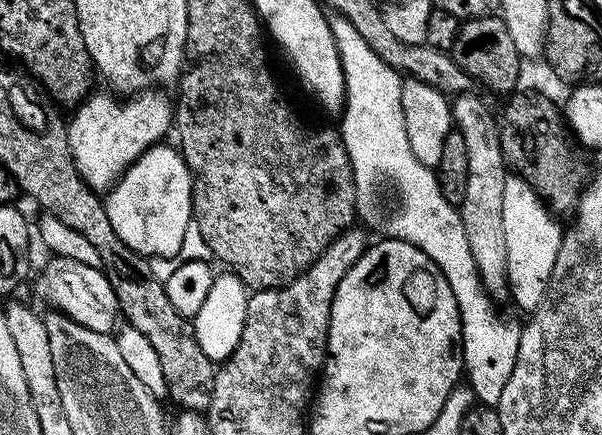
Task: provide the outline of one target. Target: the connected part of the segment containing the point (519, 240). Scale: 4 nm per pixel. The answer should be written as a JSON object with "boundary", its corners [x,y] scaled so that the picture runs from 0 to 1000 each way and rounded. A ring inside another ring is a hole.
{"boundary":[[[852,421],[847,451],[849,455],[839,457],[834,483],[847,618],[847,680],[852,692],[857,687],[860,706],[872,708],[872,720],[882,722],[895,708],[910,669],[917,602],[930,572],[934,524],[932,517],[924,517],[925,499],[877,423]],[[850,451],[857,460],[850,460]]]}

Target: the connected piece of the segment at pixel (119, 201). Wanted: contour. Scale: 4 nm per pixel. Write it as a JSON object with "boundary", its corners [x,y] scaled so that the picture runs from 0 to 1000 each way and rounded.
{"boundary":[[[254,331],[186,425],[173,471],[196,547],[241,593],[294,586],[321,513],[319,391],[291,338]]]}

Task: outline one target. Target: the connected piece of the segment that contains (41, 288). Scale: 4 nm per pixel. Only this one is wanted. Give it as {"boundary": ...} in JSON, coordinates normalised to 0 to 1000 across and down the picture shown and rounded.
{"boundary":[[[86,589],[81,600],[60,644],[60,671],[81,699],[78,706],[115,726],[130,749],[143,749],[143,759],[183,768],[194,752],[199,715],[194,678],[171,623],[108,589]]]}

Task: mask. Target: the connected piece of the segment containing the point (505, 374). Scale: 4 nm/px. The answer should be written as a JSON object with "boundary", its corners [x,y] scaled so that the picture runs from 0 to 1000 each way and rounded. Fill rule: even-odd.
{"boundary":[[[553,34],[548,62],[571,172],[571,244],[561,301],[588,400],[593,480],[600,490],[615,485],[625,469],[631,414],[643,405],[651,411],[658,451],[664,457],[664,480],[646,501],[643,540],[654,552],[681,556],[701,575],[701,584],[734,621],[741,648],[748,648],[767,740],[776,890],[782,892],[786,913],[799,931],[829,931],[834,897],[841,897],[841,878],[847,878],[847,860],[854,860],[865,747],[824,720],[826,701],[794,639],[794,611],[787,611],[787,584],[781,584],[781,563],[774,559],[774,529],[767,529],[759,471],[749,469],[734,446],[723,393],[696,377],[688,363],[688,345],[681,345],[674,271],[668,262],[666,168],[641,152],[641,143],[608,106],[608,87],[601,87],[575,41]]]}

